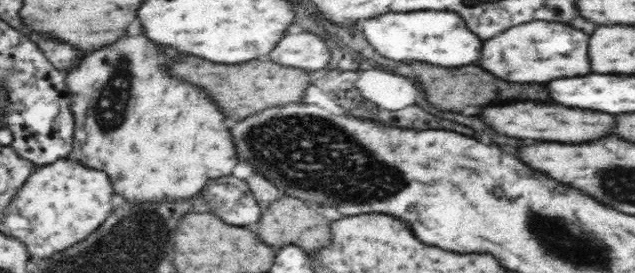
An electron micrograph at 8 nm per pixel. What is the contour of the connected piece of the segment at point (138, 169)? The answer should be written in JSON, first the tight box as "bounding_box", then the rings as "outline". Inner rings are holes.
{"bounding_box":[65,30,239,202],"outline":[[[139,30],[137,34],[131,34],[131,36],[123,34],[117,42],[113,42],[109,46],[103,46],[101,50],[89,52],[87,56],[83,56],[78,61],[79,64],[74,69],[65,72],[67,90],[71,94],[71,112],[75,116],[75,146],[73,146],[71,158],[79,160],[81,164],[85,164],[89,168],[105,170],[111,176],[113,188],[119,194],[123,194],[127,200],[141,200],[141,202],[145,202],[145,200],[159,202],[159,200],[177,200],[177,198],[185,200],[185,198],[191,198],[193,194],[197,194],[209,178],[229,176],[233,172],[233,168],[239,164],[237,154],[235,154],[235,142],[231,142],[231,130],[223,124],[225,114],[219,110],[219,106],[215,106],[215,102],[211,102],[211,98],[207,98],[207,94],[203,94],[203,90],[199,90],[199,86],[191,86],[191,84],[183,82],[183,78],[175,78],[175,74],[171,74],[171,70],[167,70],[167,66],[171,66],[171,62],[175,62],[175,58],[177,56],[171,54],[165,46],[155,46],[155,42],[149,42],[147,34],[143,34],[143,30]],[[117,118],[119,118],[119,134],[109,134],[109,132],[115,130]],[[103,138],[143,138],[143,140],[103,140]]]}

